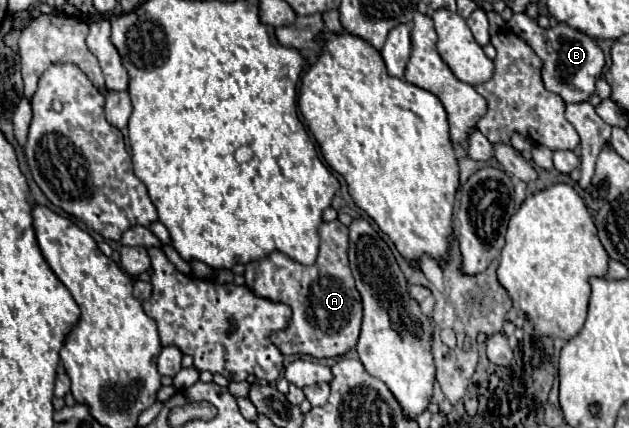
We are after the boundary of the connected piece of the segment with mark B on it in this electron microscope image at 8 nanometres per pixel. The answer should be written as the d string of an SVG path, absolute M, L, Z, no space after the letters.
M552 23L550 29L546 29L542 35L538 35L538 39L528 43L544 63L542 81L550 93L562 97L564 103L586 103L592 95L596 95L596 81L604 73L606 59L594 39L564 23Z

